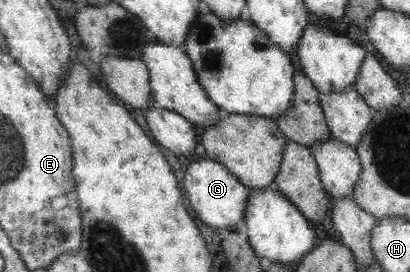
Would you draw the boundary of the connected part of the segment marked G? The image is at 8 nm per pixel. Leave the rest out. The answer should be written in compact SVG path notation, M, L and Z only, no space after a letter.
M197 158L184 163L181 188L185 192L185 198L188 198L190 208L205 228L215 228L221 232L242 230L241 222L252 192L221 163L209 158Z

